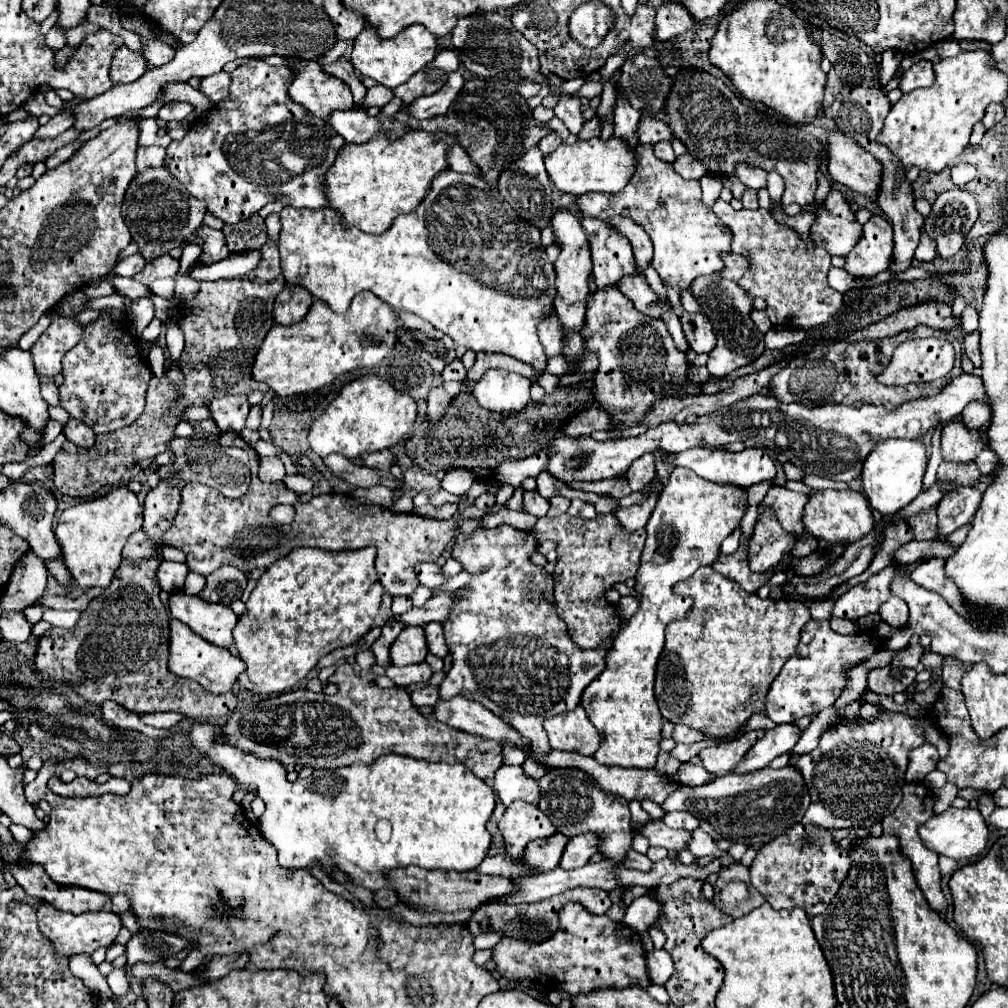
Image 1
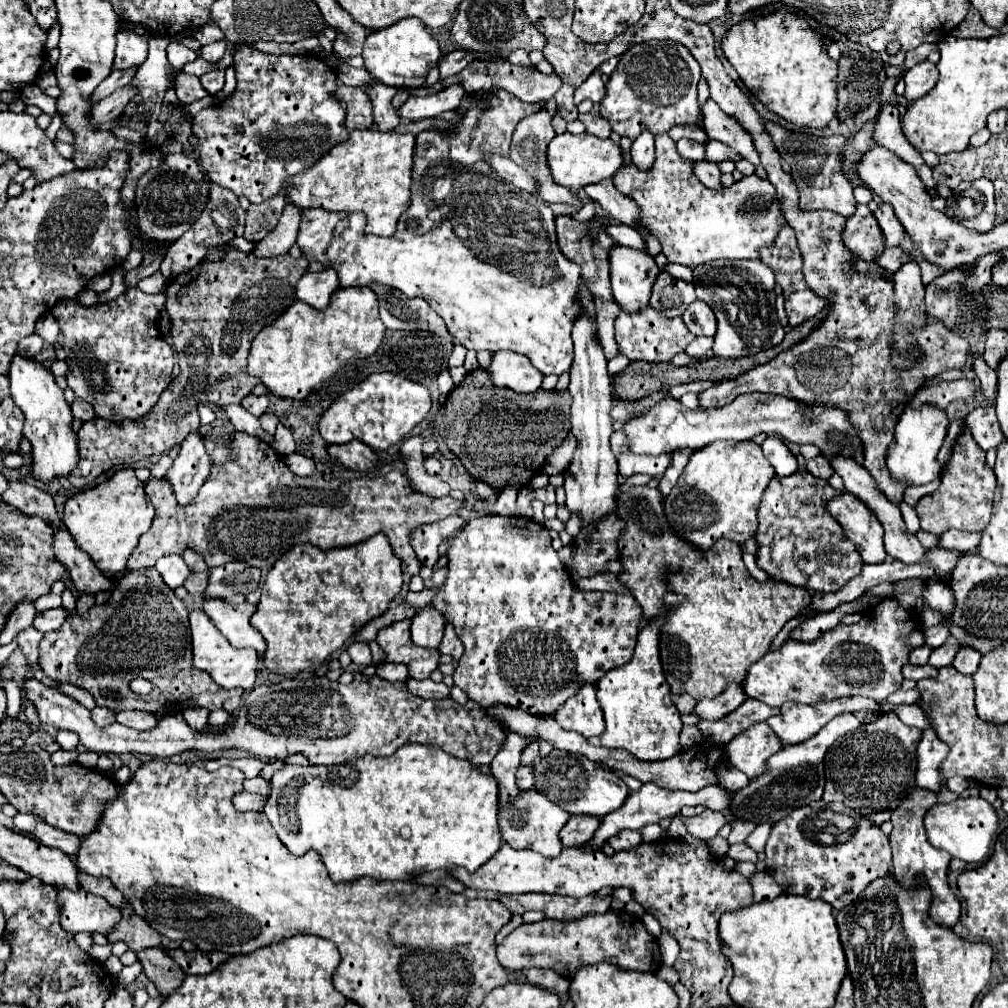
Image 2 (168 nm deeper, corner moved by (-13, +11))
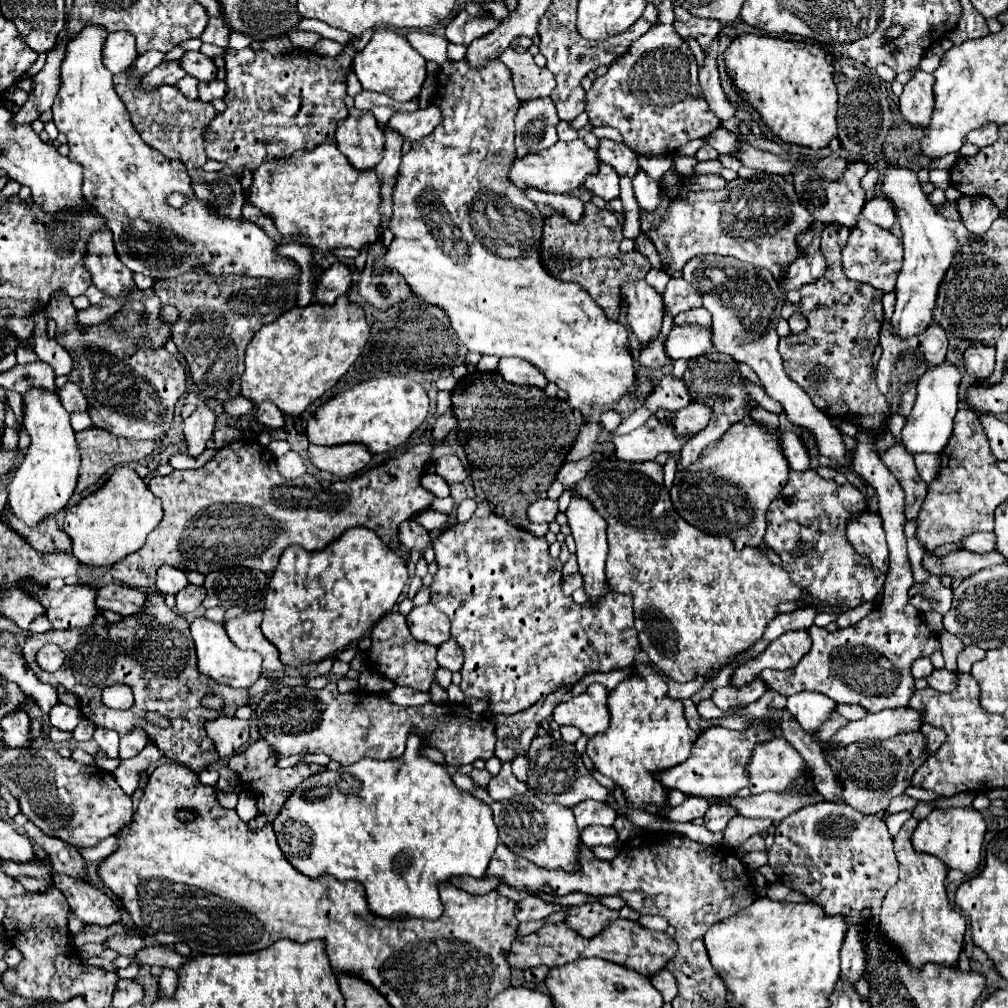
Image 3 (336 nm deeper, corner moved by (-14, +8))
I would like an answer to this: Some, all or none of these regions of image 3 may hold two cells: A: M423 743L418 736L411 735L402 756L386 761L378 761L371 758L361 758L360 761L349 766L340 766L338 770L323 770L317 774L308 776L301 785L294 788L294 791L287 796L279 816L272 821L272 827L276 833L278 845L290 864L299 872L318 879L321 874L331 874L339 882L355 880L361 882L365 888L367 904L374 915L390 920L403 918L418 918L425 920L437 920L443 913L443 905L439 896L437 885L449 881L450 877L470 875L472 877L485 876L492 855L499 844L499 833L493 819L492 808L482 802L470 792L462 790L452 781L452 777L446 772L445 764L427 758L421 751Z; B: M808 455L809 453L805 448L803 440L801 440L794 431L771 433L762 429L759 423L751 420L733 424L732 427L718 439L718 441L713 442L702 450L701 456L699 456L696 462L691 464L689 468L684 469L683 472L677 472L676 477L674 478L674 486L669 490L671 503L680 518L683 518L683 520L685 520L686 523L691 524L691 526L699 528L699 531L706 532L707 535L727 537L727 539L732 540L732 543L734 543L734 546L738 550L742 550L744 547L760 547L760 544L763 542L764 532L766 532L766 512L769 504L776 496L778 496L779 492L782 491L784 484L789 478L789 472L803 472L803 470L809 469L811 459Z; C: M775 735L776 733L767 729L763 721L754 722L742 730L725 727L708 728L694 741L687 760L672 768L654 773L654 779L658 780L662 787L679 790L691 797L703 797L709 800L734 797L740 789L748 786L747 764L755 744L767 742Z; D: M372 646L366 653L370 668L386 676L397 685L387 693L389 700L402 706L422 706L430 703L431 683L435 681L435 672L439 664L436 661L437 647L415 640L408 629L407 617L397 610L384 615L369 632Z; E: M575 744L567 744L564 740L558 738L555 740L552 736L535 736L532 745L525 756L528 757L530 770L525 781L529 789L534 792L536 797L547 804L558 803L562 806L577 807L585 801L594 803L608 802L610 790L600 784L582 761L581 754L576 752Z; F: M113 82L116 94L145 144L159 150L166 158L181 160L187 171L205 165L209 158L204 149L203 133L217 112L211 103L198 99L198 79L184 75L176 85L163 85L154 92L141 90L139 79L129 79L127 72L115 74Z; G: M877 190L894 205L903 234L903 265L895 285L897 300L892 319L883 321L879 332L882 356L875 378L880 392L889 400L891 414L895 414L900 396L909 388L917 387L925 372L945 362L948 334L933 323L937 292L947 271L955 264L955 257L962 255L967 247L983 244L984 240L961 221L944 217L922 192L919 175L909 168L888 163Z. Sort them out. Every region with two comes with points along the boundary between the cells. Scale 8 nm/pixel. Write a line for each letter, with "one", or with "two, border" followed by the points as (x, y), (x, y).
A: one
B: two, border (779, 433), (777, 439), (778, 447), (791, 470)
C: one
D: two, border (396, 685), (406, 685), (428, 692)
E: one
F: two, border (175, 85), (187, 97), (197, 99)
G: two, border (891, 320), (893, 329), (902, 336), (915, 335), (932, 323)

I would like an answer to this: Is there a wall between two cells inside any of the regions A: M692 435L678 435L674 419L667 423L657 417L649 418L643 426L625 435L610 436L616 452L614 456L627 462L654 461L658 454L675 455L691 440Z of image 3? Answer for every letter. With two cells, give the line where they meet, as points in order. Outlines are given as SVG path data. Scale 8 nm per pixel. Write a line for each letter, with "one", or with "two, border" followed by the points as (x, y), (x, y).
A: one

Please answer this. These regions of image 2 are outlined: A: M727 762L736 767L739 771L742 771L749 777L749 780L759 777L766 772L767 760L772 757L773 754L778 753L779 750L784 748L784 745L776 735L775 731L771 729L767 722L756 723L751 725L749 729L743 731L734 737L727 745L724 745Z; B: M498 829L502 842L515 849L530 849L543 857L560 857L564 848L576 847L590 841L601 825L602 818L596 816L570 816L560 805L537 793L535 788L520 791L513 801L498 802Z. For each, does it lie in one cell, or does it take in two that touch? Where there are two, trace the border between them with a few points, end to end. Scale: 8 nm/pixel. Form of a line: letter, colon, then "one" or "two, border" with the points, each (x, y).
A: one
B: two, border (570, 816), (559, 832), (559, 840), (564, 847)

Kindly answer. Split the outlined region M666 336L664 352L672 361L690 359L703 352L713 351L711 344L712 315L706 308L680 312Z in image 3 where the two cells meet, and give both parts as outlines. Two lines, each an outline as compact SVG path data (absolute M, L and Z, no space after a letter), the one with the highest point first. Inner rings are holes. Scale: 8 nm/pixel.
M700 307L693 310L686 310L680 312L673 319L674 324L678 325L691 325L695 327L711 327L712 315L706 308Z
M674 324L664 342L664 352L672 361L695 358L708 351L713 351L711 327Z

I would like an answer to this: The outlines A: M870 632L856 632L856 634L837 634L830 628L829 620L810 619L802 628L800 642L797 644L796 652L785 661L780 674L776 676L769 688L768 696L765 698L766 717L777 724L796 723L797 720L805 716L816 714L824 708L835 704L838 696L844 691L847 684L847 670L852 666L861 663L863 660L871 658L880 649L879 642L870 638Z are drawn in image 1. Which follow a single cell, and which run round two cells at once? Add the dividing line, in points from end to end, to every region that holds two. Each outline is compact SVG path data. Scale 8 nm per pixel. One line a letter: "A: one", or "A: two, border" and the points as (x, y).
A: one

